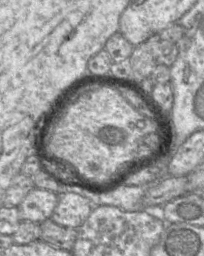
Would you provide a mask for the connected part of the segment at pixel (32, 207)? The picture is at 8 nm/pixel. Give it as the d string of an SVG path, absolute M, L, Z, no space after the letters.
M34 187L18 206L21 220L41 223L46 219L51 219L58 199L58 194Z

